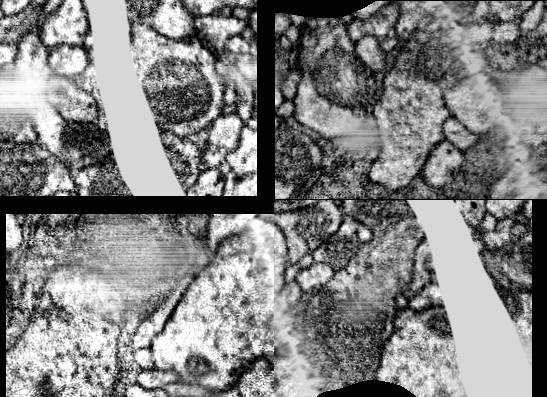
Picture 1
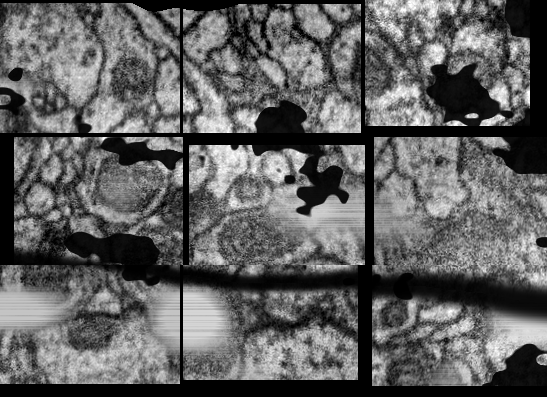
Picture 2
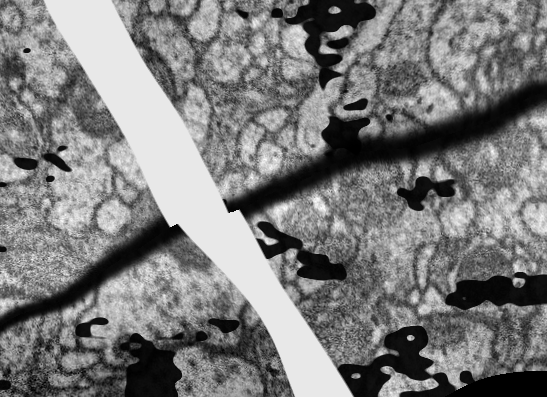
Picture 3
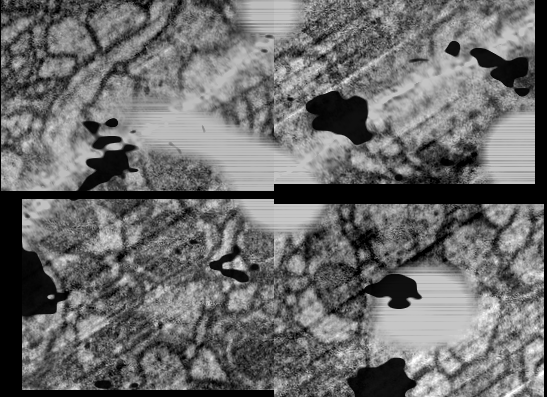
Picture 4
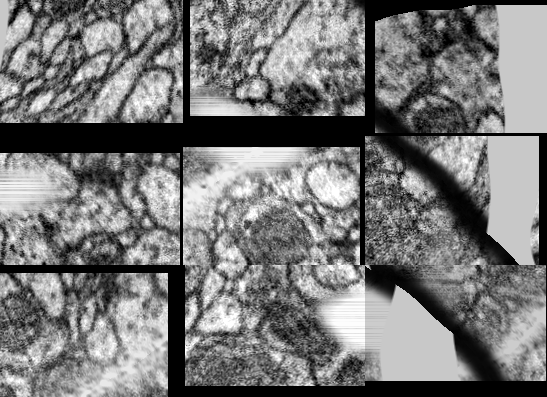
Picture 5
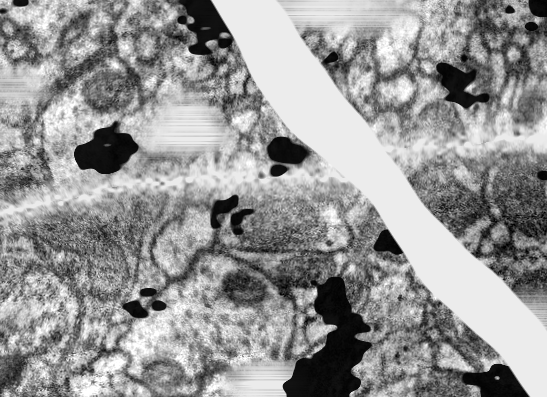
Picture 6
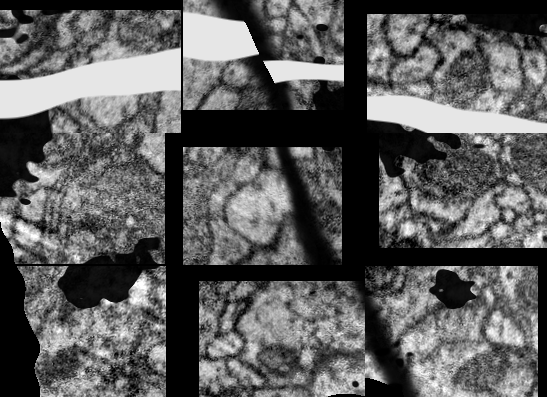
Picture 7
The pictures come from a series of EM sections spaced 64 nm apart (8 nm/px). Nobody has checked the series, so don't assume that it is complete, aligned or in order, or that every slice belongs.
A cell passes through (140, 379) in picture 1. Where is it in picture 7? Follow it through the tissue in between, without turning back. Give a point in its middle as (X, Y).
(227, 344)

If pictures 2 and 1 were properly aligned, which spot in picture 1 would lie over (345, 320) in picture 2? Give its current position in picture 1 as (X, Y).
(232, 371)

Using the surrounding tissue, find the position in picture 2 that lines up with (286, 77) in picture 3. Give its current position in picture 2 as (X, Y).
(237, 70)

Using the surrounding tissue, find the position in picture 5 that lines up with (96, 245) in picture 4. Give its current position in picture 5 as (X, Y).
(449, 271)

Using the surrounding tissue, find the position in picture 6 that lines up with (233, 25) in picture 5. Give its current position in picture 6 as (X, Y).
(88, 301)

